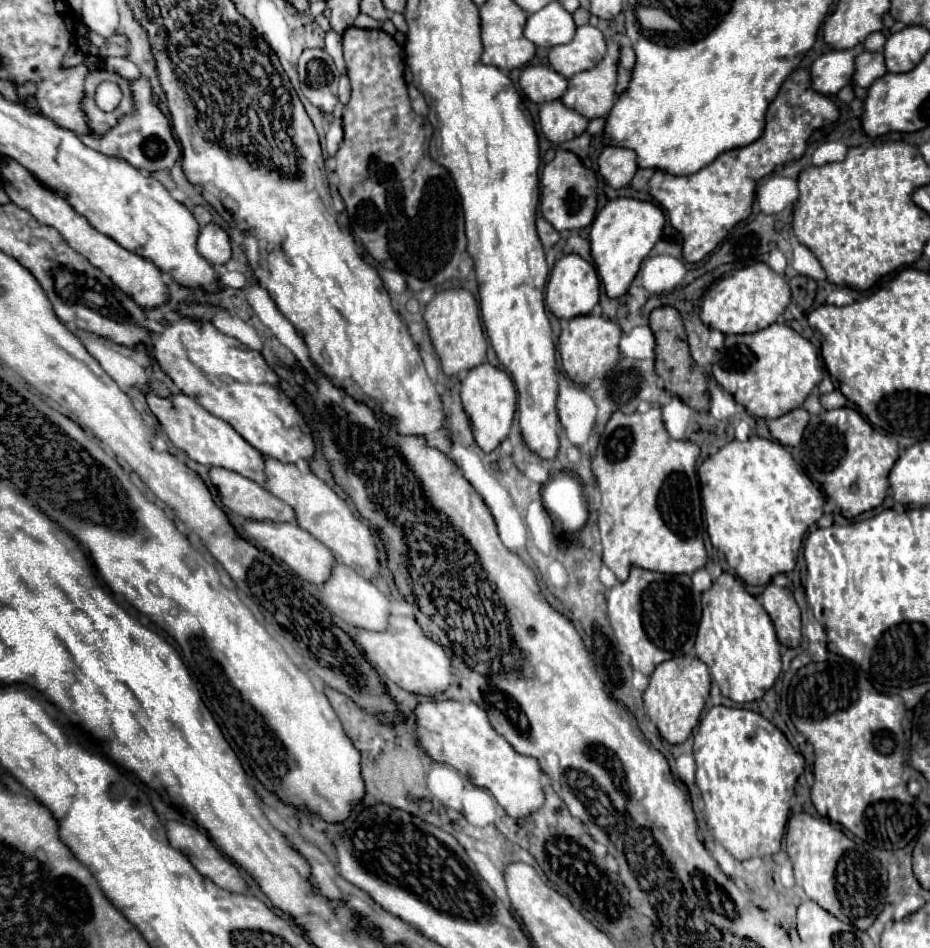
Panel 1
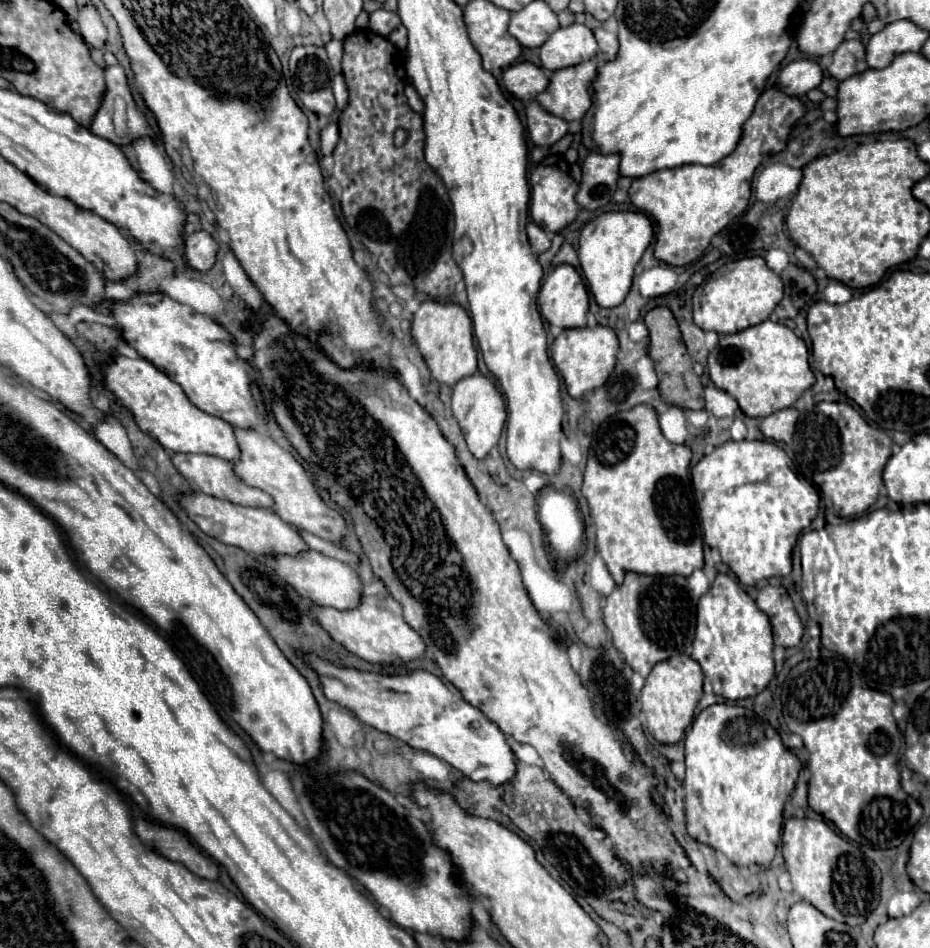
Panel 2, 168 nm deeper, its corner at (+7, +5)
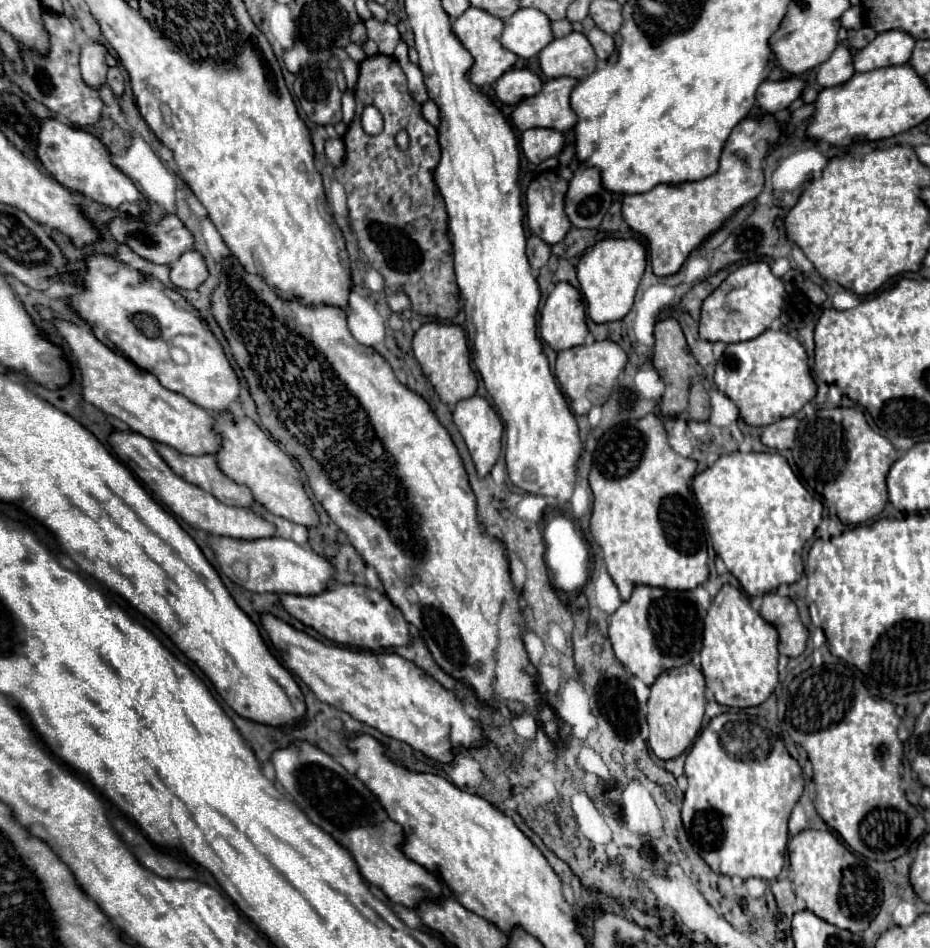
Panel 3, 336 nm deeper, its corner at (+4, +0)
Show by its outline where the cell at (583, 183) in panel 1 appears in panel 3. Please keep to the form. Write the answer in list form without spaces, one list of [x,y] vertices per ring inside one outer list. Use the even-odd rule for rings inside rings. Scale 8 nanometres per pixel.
[[[557,170],[541,172],[527,188],[527,224],[547,244],[557,244],[571,228],[567,214],[563,212],[563,200],[567,196],[567,180]]]

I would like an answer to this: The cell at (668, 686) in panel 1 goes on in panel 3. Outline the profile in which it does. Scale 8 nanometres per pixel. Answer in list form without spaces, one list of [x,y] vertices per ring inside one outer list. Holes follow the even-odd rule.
[[[683,664],[679,668],[671,668],[653,682],[649,702],[647,702],[647,706],[649,706],[647,722],[651,728],[647,742],[657,758],[661,758],[661,760],[677,758],[691,746],[693,738],[697,736],[697,732],[701,728],[701,720],[705,714],[705,704],[707,704],[705,686],[703,672],[699,668],[695,668],[693,664]]]

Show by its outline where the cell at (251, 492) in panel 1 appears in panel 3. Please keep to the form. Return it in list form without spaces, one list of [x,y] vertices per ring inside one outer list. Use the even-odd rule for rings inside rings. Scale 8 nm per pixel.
[[[159,444],[157,450],[177,476],[213,494],[223,504],[239,508],[251,508],[251,504],[255,504],[251,490],[227,478],[219,470],[219,464],[215,464],[215,456],[185,456],[165,444]]]

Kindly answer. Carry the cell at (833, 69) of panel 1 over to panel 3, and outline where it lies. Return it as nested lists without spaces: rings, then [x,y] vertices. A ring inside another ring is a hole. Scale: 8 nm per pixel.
[[[791,76],[785,80],[765,80],[757,90],[757,104],[763,112],[779,112],[783,108],[789,108],[797,98],[801,98],[807,82],[799,76]]]

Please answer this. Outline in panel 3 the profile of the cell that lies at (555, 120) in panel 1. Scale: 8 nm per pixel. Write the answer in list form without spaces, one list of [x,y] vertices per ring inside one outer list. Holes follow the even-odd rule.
[[[529,128],[521,134],[521,150],[525,158],[539,164],[551,156],[557,156],[563,148],[563,134],[553,128]]]

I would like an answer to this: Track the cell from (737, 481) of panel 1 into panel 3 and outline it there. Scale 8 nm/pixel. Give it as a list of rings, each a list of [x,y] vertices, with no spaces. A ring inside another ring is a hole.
[[[731,452],[721,456],[713,466],[693,478],[693,492],[707,530],[713,542],[713,550],[723,558],[727,570],[741,582],[749,596],[763,596],[777,590],[779,584],[793,584],[801,578],[803,562],[801,550],[813,536],[821,522],[823,504],[813,496],[793,474],[787,460],[777,452]]]

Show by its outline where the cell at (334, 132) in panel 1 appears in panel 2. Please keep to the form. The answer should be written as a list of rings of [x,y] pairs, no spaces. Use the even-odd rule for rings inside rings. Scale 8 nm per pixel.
[[[334,121],[328,123],[328,127],[322,129],[320,137],[322,137],[322,155],[332,155],[334,147],[338,143],[338,125]]]

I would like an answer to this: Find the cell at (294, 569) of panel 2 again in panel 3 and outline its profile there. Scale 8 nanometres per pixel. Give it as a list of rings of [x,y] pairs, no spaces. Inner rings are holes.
[[[209,536],[209,544],[217,556],[221,572],[229,576],[235,584],[251,592],[315,596],[323,592],[323,588],[329,588],[335,576],[335,568],[327,558],[315,554],[307,546],[299,546],[293,540],[285,540],[279,536],[251,540],[251,542]]]

